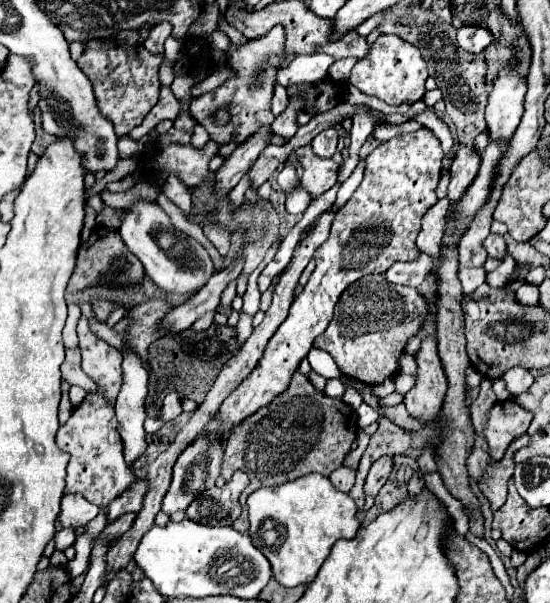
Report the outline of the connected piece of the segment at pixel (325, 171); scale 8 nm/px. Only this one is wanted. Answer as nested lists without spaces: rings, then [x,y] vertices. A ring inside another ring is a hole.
[[[310,145],[298,147],[294,155],[296,155],[296,163],[302,169],[302,185],[312,197],[322,195],[336,183],[338,165],[332,159],[318,157]]]

